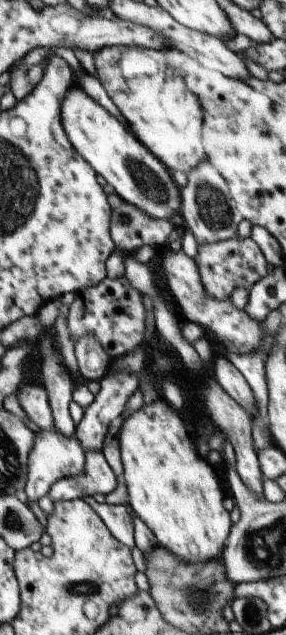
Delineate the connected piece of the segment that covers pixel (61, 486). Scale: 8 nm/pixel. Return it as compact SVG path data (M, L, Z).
M85 450L84 472L58 479L49 490L55 500L74 500L85 495L109 495L118 484L115 473L101 450Z

